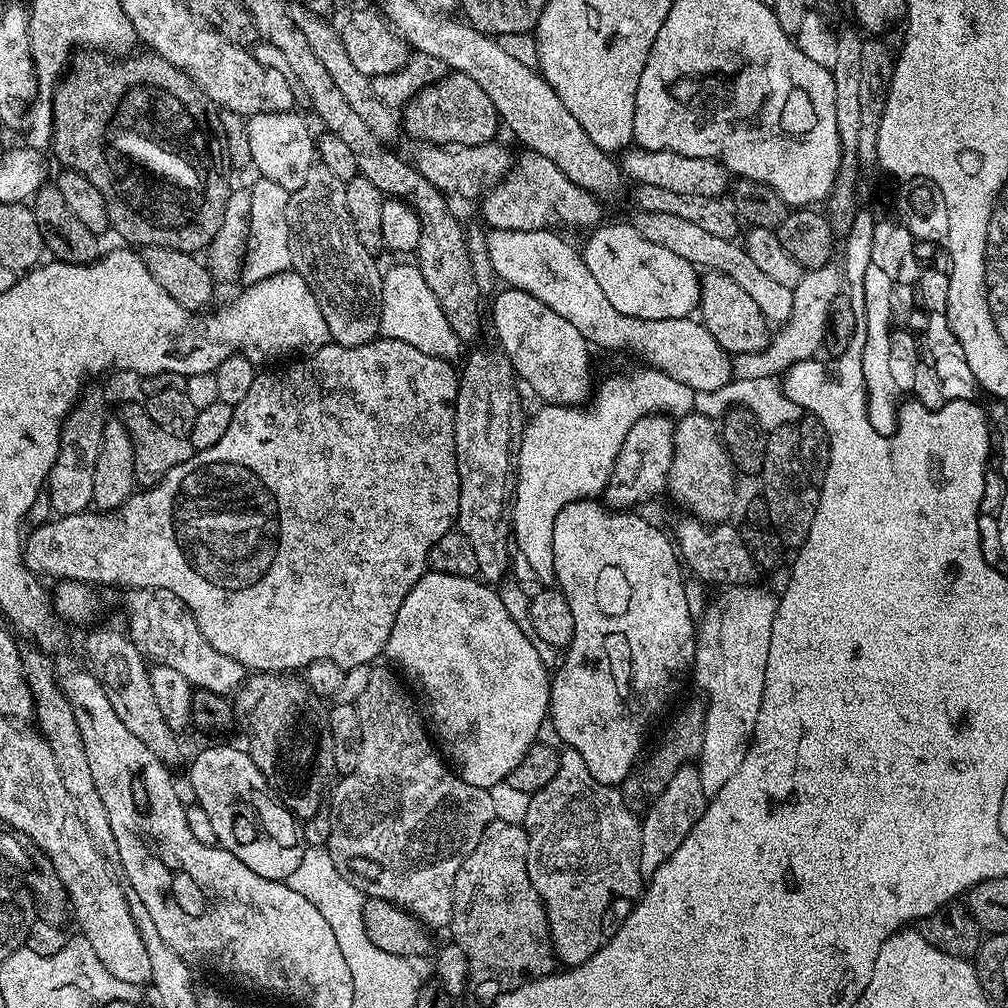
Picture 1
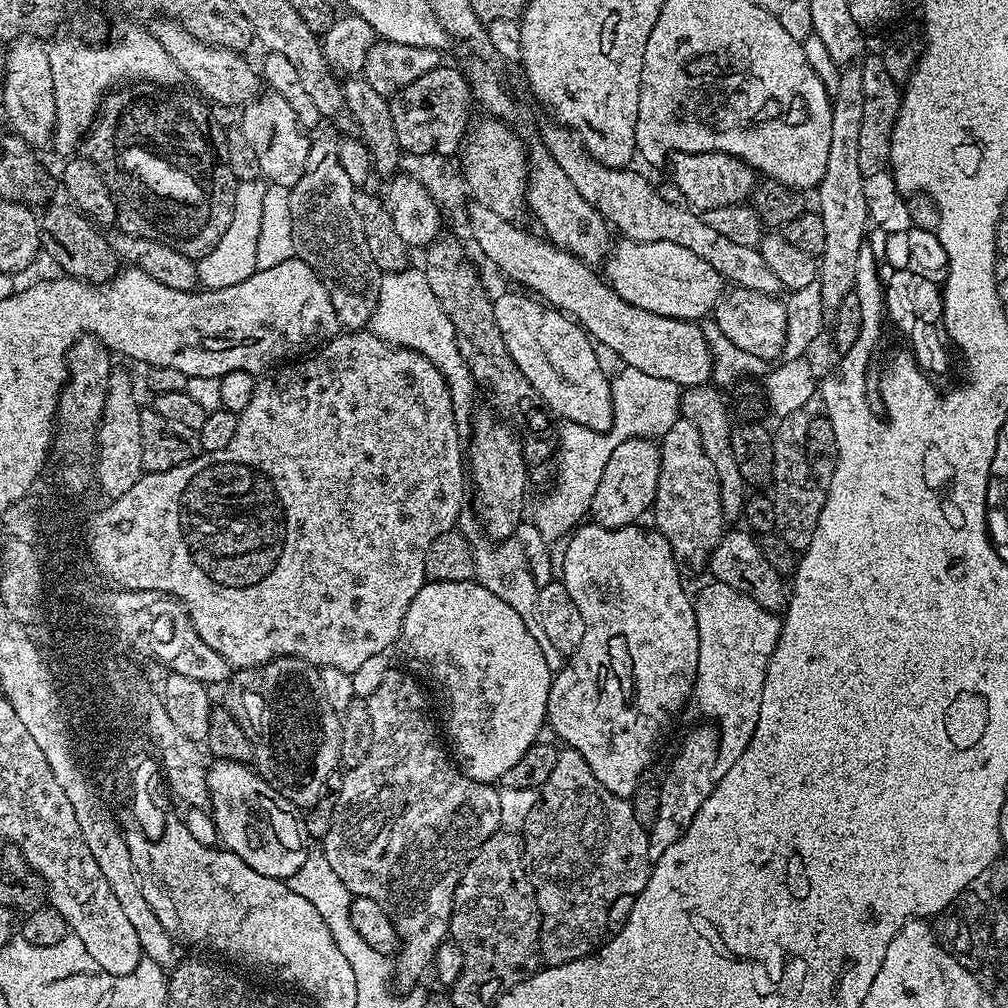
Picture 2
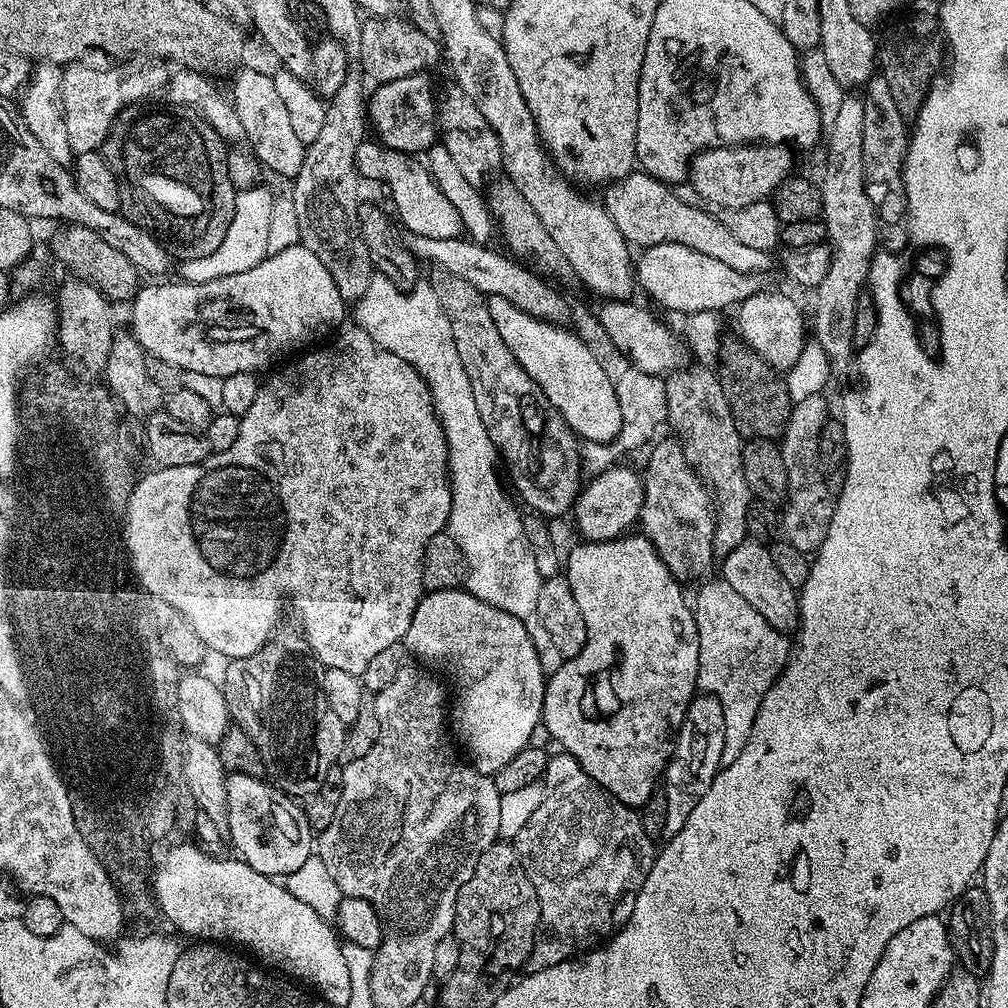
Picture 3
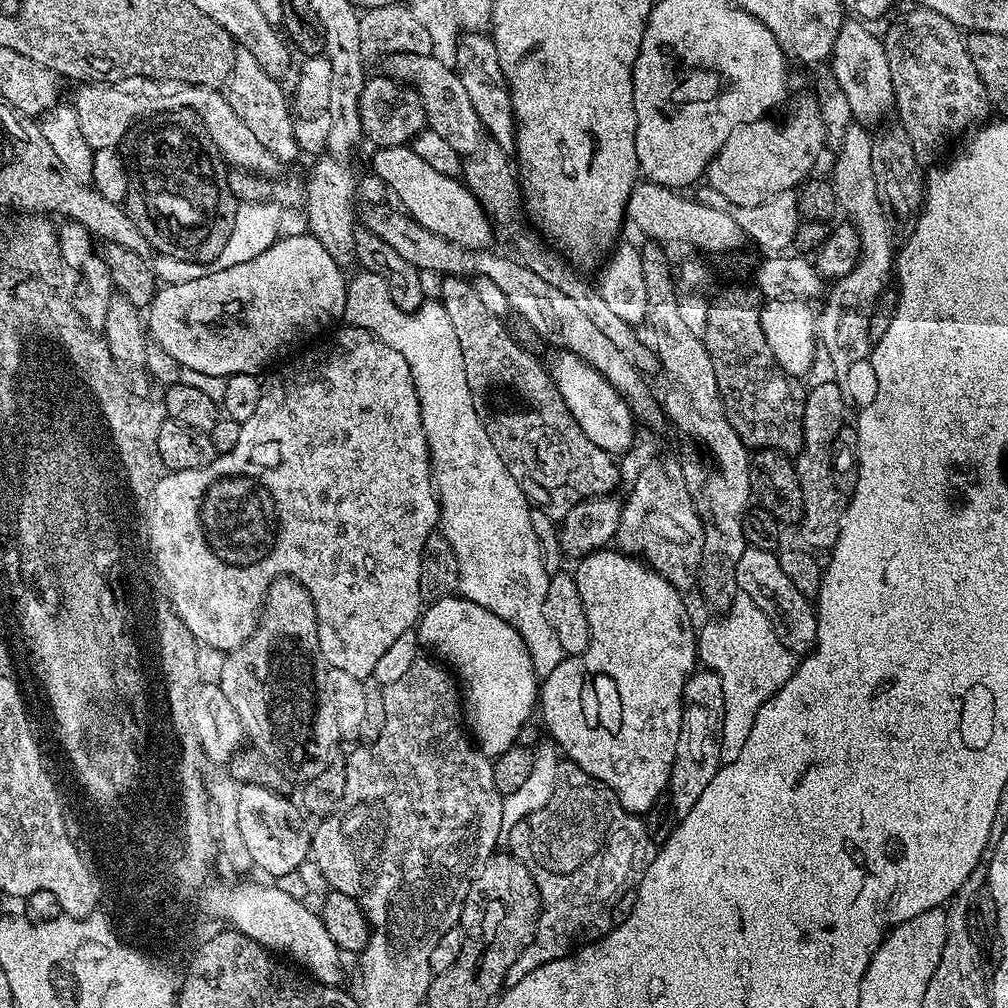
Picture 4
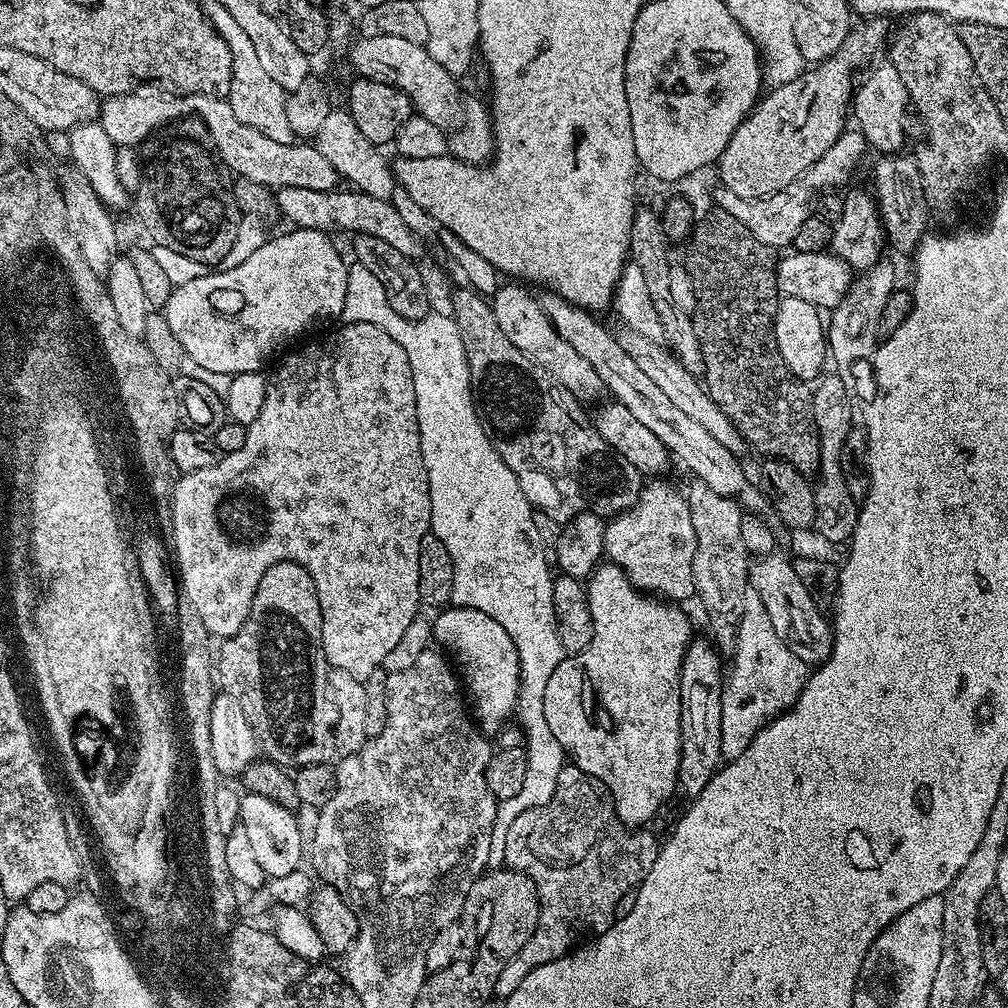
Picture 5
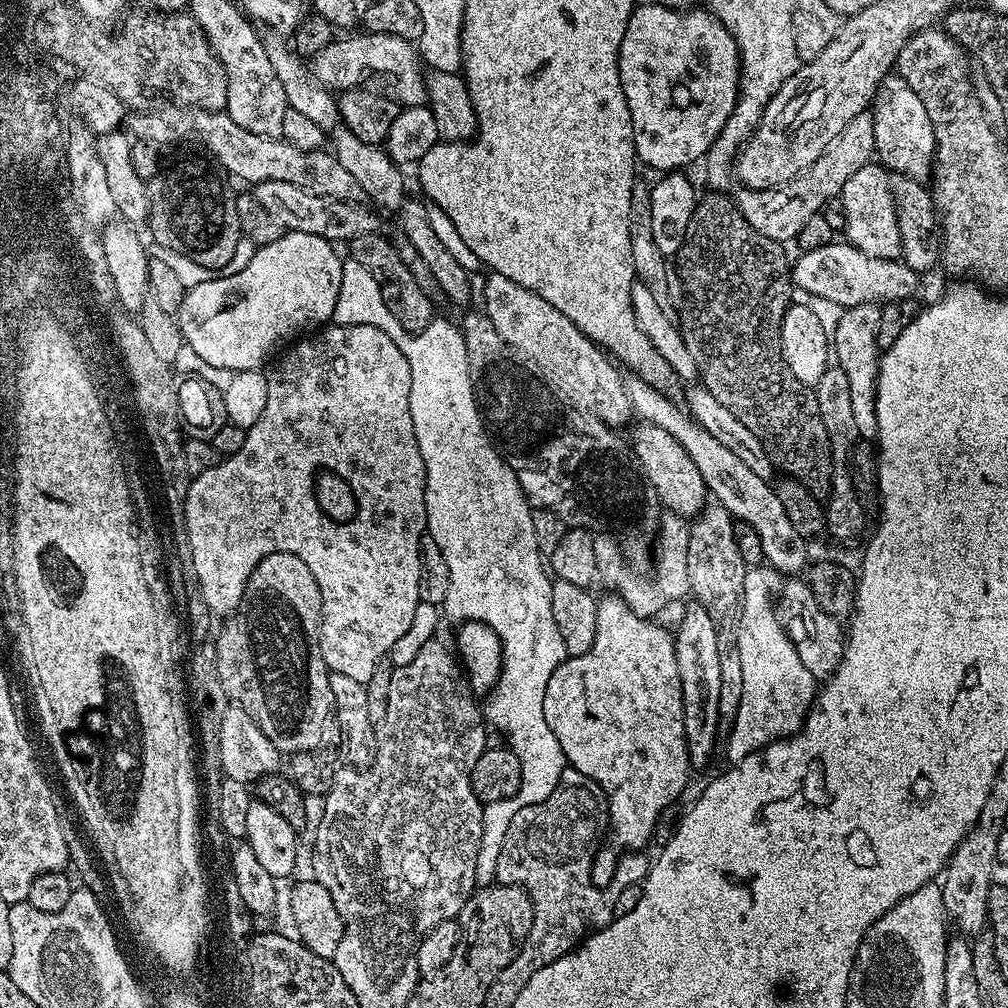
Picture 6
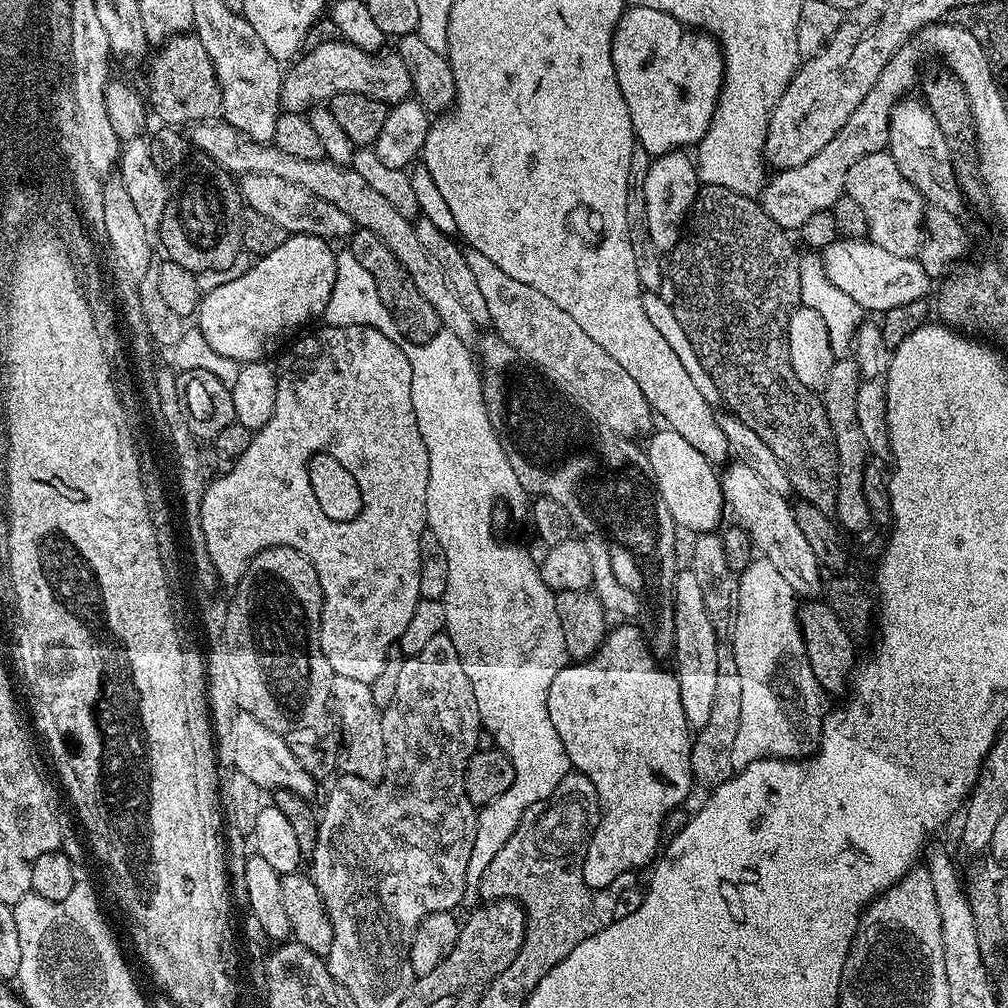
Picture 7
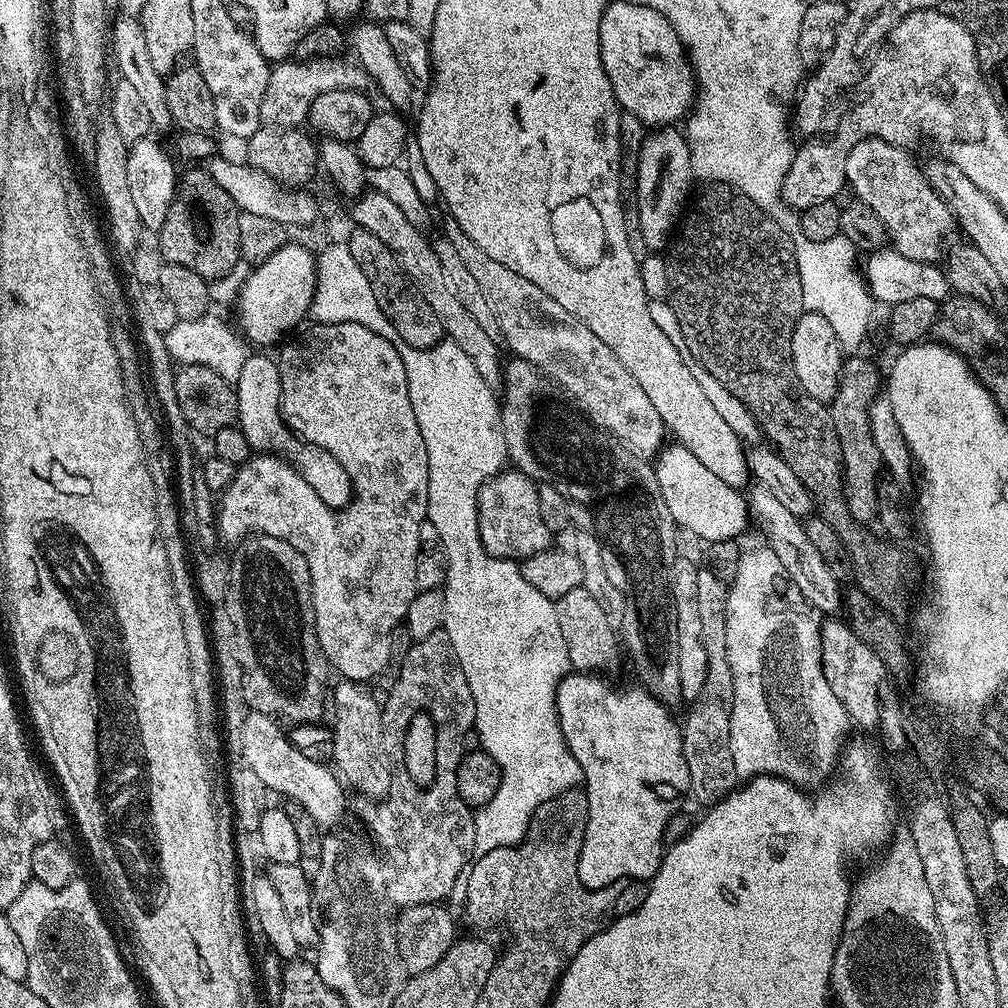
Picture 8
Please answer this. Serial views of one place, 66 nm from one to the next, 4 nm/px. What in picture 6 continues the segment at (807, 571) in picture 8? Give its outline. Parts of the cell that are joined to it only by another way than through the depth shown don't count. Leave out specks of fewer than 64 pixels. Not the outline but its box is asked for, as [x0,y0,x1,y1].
[624,374,808,576]

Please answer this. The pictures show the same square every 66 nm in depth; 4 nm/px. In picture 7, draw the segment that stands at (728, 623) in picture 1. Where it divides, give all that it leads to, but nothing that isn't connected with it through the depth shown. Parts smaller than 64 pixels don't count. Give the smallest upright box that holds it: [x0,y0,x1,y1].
[732,558,826,769]

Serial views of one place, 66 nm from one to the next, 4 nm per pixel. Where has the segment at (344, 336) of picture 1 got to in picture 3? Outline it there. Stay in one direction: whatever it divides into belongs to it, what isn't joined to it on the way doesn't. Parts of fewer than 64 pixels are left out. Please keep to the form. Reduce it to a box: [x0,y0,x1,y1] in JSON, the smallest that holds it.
[290,71,374,302]

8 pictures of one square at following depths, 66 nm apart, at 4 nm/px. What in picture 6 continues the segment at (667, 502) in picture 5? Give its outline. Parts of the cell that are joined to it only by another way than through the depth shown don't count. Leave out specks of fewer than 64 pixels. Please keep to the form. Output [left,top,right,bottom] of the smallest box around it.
[593,514,690,618]

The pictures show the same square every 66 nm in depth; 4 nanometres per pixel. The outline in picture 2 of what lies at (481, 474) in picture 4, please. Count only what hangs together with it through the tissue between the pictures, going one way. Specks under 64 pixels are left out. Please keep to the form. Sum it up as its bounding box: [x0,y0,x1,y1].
[370,266,566,674]

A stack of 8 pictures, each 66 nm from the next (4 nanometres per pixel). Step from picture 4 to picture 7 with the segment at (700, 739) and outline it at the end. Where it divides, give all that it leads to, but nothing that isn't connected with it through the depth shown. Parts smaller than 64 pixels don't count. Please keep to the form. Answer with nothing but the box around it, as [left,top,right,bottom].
[672,570,718,730]

